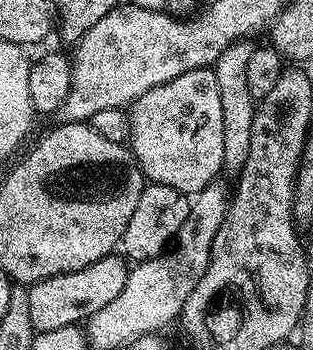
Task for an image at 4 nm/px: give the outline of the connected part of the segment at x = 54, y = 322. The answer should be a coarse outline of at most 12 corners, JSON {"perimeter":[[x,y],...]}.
{"perimeter":[[112,255],[26,286],[35,332],[86,322],[124,289]]}

